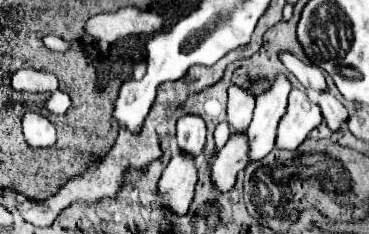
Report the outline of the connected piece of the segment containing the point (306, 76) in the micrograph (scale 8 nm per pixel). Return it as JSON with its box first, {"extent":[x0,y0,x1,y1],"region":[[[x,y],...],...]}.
{"extent":[281,52,327,92],"region":[[[283,52],[281,56],[281,62],[287,66],[287,70],[291,74],[295,74],[295,78],[305,86],[305,88],[311,88],[315,92],[325,92],[327,90],[327,84],[325,84],[325,76],[319,68],[315,66],[307,66],[303,64],[299,58],[295,58],[293,54],[289,52]]]}

